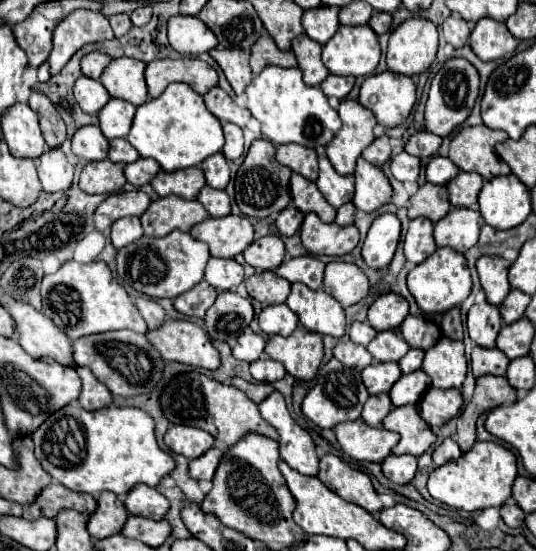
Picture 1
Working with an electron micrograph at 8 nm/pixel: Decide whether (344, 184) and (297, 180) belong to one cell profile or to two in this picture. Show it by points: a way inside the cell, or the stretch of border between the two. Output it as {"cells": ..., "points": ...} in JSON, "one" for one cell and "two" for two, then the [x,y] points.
{"cells":"two","points":[[316,182],[318,189],[328,200],[328,203],[337,210]]}

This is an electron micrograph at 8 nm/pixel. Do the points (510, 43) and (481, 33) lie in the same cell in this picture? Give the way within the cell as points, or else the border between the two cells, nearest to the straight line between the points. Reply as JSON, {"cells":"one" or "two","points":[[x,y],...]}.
{"cells":"one","points":[[494,51]]}

